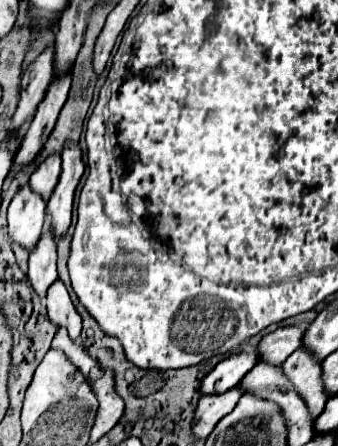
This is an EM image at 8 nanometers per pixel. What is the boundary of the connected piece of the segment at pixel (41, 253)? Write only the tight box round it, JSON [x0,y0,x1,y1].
[28,223,58,295]

